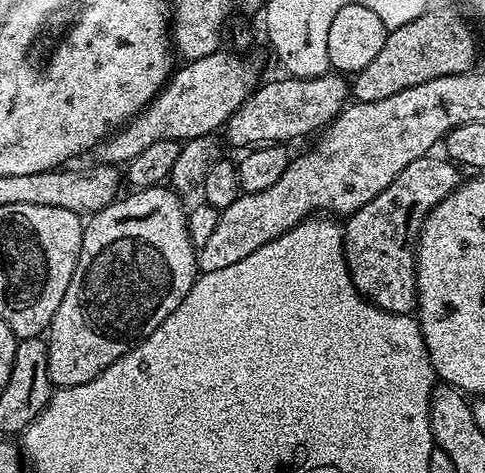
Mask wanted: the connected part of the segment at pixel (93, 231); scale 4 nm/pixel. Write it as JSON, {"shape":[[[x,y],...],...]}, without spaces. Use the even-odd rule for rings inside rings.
{"shape":[[[169,185],[149,186],[143,190],[130,192],[127,198],[125,196],[119,197],[108,203],[103,210],[96,210],[89,215],[82,232],[80,256],[76,260],[76,268],[72,272],[68,292],[64,292],[64,300],[60,300],[60,308],[56,308],[56,316],[50,322],[48,331],[46,359],[48,360],[48,376],[51,387],[61,388],[88,384],[93,378],[100,376],[100,372],[104,372],[104,368],[108,368],[117,358],[122,357],[127,348],[135,345],[139,340],[147,338],[156,328],[160,328],[160,324],[164,324],[164,320],[168,320],[168,316],[172,316],[172,312],[176,312],[176,308],[182,303],[184,296],[188,296],[188,292],[197,283],[200,271],[196,247],[188,236],[188,224],[186,223],[188,210],[185,205],[182,207],[182,202],[177,197],[181,198]]]}

